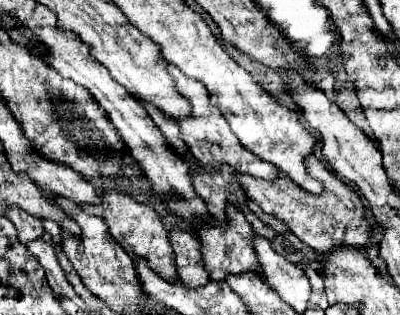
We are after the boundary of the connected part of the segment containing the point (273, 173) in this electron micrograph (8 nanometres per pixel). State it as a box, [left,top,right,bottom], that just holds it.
[167,61,279,179]

